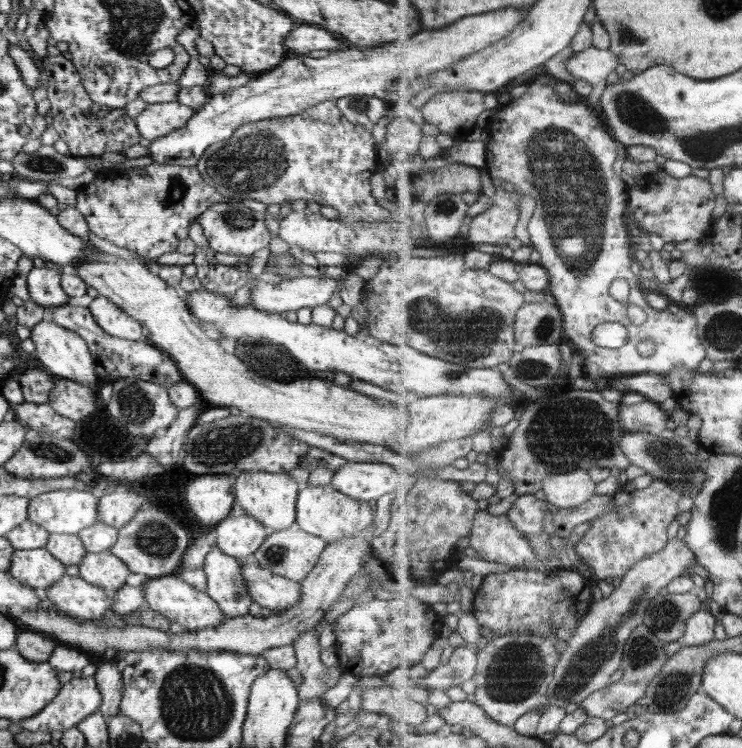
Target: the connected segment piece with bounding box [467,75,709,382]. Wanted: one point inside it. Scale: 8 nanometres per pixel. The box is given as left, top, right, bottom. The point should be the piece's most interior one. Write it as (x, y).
(562, 154)

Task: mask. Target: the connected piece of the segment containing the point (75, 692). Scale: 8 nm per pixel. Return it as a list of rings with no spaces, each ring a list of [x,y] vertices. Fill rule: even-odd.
[[[93,676],[72,677],[46,708],[19,723],[29,731],[65,731],[98,712],[101,702]]]

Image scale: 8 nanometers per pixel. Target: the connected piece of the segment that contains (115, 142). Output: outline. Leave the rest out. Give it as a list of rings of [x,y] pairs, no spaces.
[[[46,55],[42,59],[44,74],[48,78],[47,100],[49,114],[58,136],[68,145],[74,157],[100,157],[102,152],[123,152],[125,148],[138,144],[142,136],[135,119],[125,109],[113,109],[94,102],[86,92],[82,79],[71,60],[62,55]]]

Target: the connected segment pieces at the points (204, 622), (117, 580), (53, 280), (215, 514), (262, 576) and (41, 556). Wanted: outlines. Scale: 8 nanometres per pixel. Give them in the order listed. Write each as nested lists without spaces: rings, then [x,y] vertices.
[[[177,574],[164,575],[155,579],[148,579],[144,584],[145,600],[150,608],[166,616],[168,620],[178,622],[187,630],[200,630],[208,626],[218,626],[226,619],[218,603],[208,596],[204,590],[198,590]]]
[[[111,551],[88,553],[79,564],[79,575],[90,584],[103,588],[108,594],[114,594],[126,585],[131,573],[127,564],[119,560]]]
[[[34,267],[25,275],[30,300],[46,310],[69,304],[71,298],[68,298],[62,289],[61,272],[60,268],[49,270],[46,267]]]
[[[199,475],[192,477],[186,488],[186,502],[204,524],[218,524],[232,514],[235,488],[228,475]]]
[[[242,566],[242,574],[253,602],[272,611],[284,611],[301,597],[301,583],[277,575],[261,566]]]
[[[45,548],[15,550],[8,571],[24,586],[47,589],[65,575],[66,566]]]

